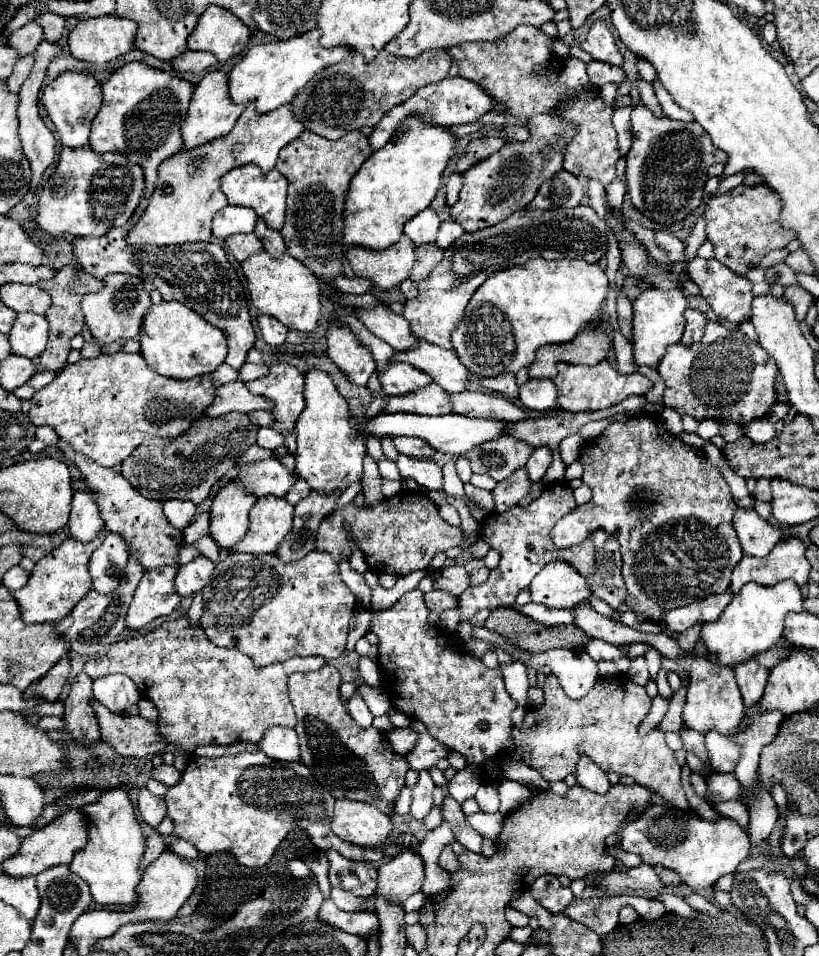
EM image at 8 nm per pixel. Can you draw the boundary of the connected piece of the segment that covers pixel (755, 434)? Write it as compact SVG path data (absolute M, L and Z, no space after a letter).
M766 417L756 419L756 421L750 421L750 423L744 427L744 435L750 437L752 441L756 441L756 443L766 443L766 441L770 441L770 439L774 437L774 433L776 433L776 427L774 427L774 423L772 423L770 419L766 419Z

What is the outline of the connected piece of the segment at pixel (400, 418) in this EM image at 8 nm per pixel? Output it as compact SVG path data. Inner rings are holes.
M380 413L374 419L370 419L364 427L364 433L372 433L376 437L382 435L408 435L408 437L420 437L424 439L430 447L444 451L448 455L464 455L468 451L472 451L474 447L490 441L490 439L498 439L508 431L508 423L500 421L500 419L482 419L482 417L466 417L466 415L458 415L458 413L450 413L450 415L410 415L410 413Z

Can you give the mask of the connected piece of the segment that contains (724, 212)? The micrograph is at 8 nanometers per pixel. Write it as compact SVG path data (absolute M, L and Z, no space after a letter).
M738 185L726 191L724 195L710 197L704 215L708 241L714 245L714 259L726 265L732 273L746 275L760 263L760 259L766 253L786 247L792 239L796 239L796 235L780 227L778 223L780 207L782 207L780 197L774 195L774 191L764 185L758 187Z

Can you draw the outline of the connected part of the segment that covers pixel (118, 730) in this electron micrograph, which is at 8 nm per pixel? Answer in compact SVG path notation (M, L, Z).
M94 703L100 725L100 739L112 745L122 757L146 757L164 753L168 743L162 739L156 721L140 715L116 715L100 703Z

